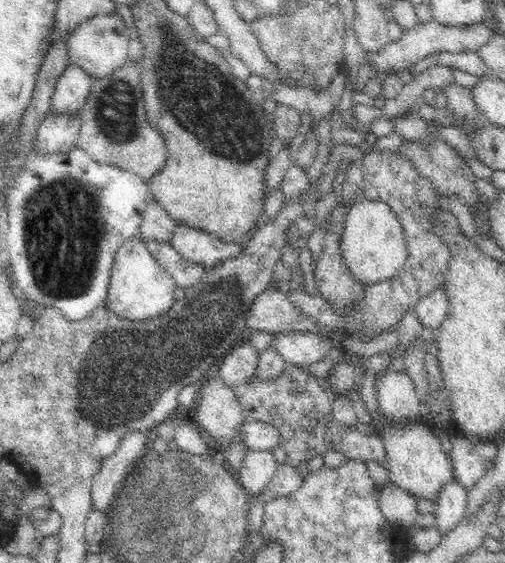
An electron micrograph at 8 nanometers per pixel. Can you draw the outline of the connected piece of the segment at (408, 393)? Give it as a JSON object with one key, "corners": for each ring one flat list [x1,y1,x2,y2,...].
{"corners":[[384,370,377,376,378,410,390,421,422,420,420,400,411,377,405,372]]}

